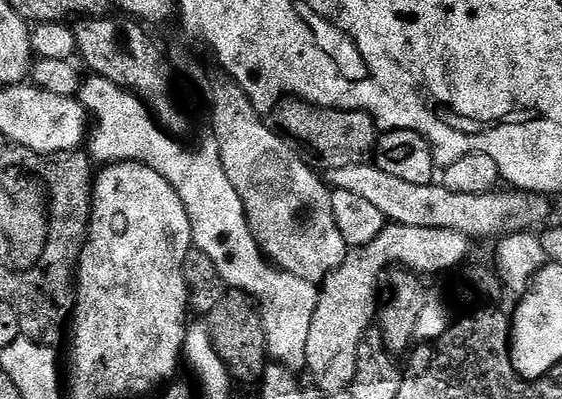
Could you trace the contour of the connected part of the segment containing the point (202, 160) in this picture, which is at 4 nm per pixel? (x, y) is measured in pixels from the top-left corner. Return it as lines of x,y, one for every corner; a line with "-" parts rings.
87,76
82,82
80,100
87,114
92,118
92,128
88,133
88,152
99,166
115,165
121,161
139,161
141,165
152,167
180,195
184,207
188,211
188,219
192,223
194,236
193,248
199,249
216,267
219,277
230,289
241,289
251,298
262,314
262,326
266,332
266,347
269,356
277,364
295,371
306,369
306,352
308,351
308,331
312,323
312,315
316,311
319,286
313,281
296,279
296,275
285,273
277,265
271,263
259,249
252,231
248,227
248,219
244,211
244,203
240,203
240,195
236,195
236,187
228,179
227,172
220,159
220,147
212,133
206,134
194,149
181,145
181,140
167,133
150,112
145,101
130,90
112,83
103,77

